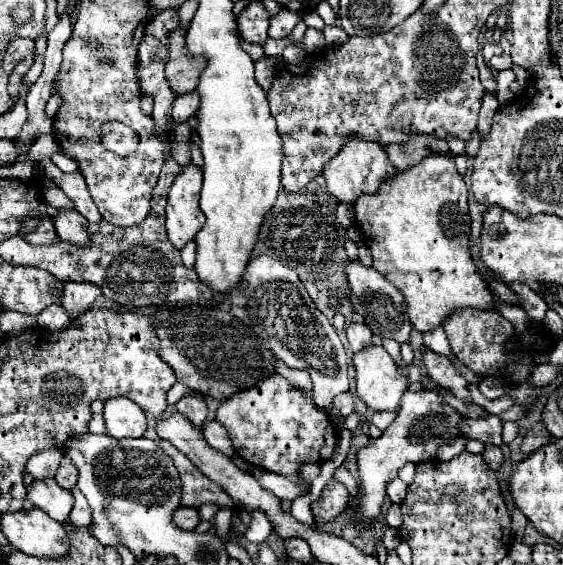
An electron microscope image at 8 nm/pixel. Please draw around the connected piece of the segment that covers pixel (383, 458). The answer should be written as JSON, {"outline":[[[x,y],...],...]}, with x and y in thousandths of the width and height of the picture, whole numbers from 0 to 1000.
{"outline":[[[769,690],[723,694],[712,708],[712,726],[698,743],[698,754],[691,754],[666,782],[659,779],[648,793],[638,796],[634,818],[641,839],[641,867],[631,881],[620,885],[620,892],[634,896],[645,906],[648,924],[663,924],[673,913],[677,892],[684,885],[684,857],[705,842],[709,828],[716,828],[723,818],[744,821],[769,814],[783,786],[826,775],[819,754],[822,754],[822,736],[805,719],[798,719],[783,704],[783,697]]]}

